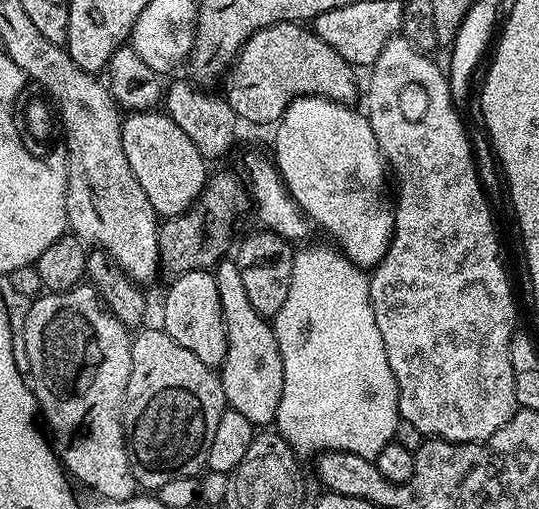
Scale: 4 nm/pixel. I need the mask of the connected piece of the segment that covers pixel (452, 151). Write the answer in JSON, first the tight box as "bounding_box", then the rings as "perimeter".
{"bounding_box":[365,35,517,443],"perimeter":[[[396,35],[396,36],[394,36],[394,37],[392,37],[392,38],[391,38],[391,41],[390,41],[390,42],[389,42],[389,43],[385,43],[385,47],[384,47],[384,48],[383,48],[383,50],[382,50],[382,51],[381,51],[381,55],[377,55],[377,59],[376,59],[376,60],[375,60],[375,61],[374,61],[374,63],[372,63],[372,64],[371,64],[371,66],[370,66],[370,67],[369,67],[369,73],[371,73],[371,78],[369,78],[369,79],[368,79],[368,81],[367,81],[367,109],[366,109],[366,108],[365,108],[365,116],[366,116],[366,119],[367,119],[367,122],[368,122],[368,123],[370,123],[370,125],[371,125],[371,126],[372,126],[372,127],[373,127],[373,135],[374,135],[374,136],[375,136],[375,138],[376,138],[376,139],[377,139],[377,143],[378,143],[378,144],[379,144],[379,150],[381,150],[381,152],[383,152],[383,156],[384,156],[384,158],[385,158],[385,161],[386,161],[386,164],[387,164],[387,165],[388,165],[388,166],[389,166],[389,169],[390,169],[390,172],[391,172],[391,173],[392,173],[392,174],[393,174],[393,177],[394,177],[394,173],[393,173],[393,172],[395,172],[395,177],[396,177],[396,179],[397,179],[397,180],[399,180],[399,201],[398,201],[398,197],[397,197],[397,204],[396,204],[396,205],[395,205],[395,206],[394,206],[394,210],[395,210],[395,230],[394,230],[394,231],[393,231],[393,235],[392,235],[392,236],[391,236],[391,242],[390,242],[390,243],[389,243],[389,247],[388,247],[388,248],[387,248],[387,250],[386,250],[386,251],[385,251],[385,255],[384,255],[384,256],[383,256],[383,257],[382,257],[382,258],[381,258],[381,259],[380,259],[380,261],[379,261],[379,264],[378,264],[378,265],[376,265],[376,266],[374,266],[374,268],[372,268],[372,269],[371,269],[371,270],[370,270],[370,273],[369,273],[369,276],[370,276],[370,279],[371,279],[371,306],[372,306],[372,307],[373,307],[373,319],[377,319],[377,327],[378,327],[378,329],[380,329],[380,330],[381,330],[381,339],[385,339],[385,355],[386,355],[386,356],[387,356],[387,362],[388,362],[388,363],[389,363],[389,371],[393,371],[393,375],[394,375],[394,376],[395,376],[395,378],[396,378],[396,379],[397,379],[397,387],[398,387],[398,388],[399,388],[399,416],[400,416],[400,418],[403,418],[403,419],[405,419],[405,420],[408,420],[408,421],[409,421],[409,422],[410,422],[410,423],[413,423],[413,426],[415,426],[415,427],[417,427],[417,430],[419,430],[419,431],[420,431],[420,433],[422,433],[422,436],[423,436],[423,437],[424,437],[424,438],[427,438],[427,439],[430,439],[430,438],[433,438],[433,437],[440,437],[440,439],[442,439],[442,440],[443,440],[443,441],[460,441],[460,442],[461,442],[461,443],[469,443],[469,442],[470,442],[470,441],[478,441],[478,442],[480,442],[480,443],[482,443],[482,442],[485,442],[485,441],[488,441],[488,439],[489,439],[489,438],[491,438],[491,437],[492,437],[492,435],[493,435],[493,434],[495,434],[495,432],[496,432],[496,431],[498,431],[498,430],[499,430],[499,429],[500,429],[500,427],[501,427],[501,426],[502,426],[502,425],[503,425],[503,424],[505,424],[505,422],[507,422],[507,421],[508,421],[508,419],[510,419],[510,417],[512,417],[512,415],[514,415],[514,414],[515,414],[515,410],[516,410],[516,408],[517,408],[517,406],[516,406],[516,403],[515,403],[515,384],[514,384],[514,383],[513,383],[513,363],[512,363],[512,362],[510,362],[510,360],[509,360],[509,343],[510,343],[510,342],[511,342],[511,336],[512,336],[512,335],[514,335],[514,334],[515,334],[515,332],[517,332],[517,325],[515,325],[515,297],[514,297],[514,295],[513,295],[513,294],[511,294],[511,281],[510,281],[510,279],[509,279],[509,278],[507,278],[507,269],[506,269],[506,267],[505,267],[505,266],[503,266],[503,257],[502,257],[502,255],[501,255],[501,254],[499,254],[499,237],[498,237],[498,235],[497,235],[497,234],[495,234],[495,221],[494,221],[494,219],[493,219],[493,218],[491,218],[491,209],[490,209],[490,207],[489,207],[489,206],[487,206],[487,197],[488,197],[488,194],[487,194],[487,193],[486,193],[486,192],[485,192],[485,190],[484,190],[484,188],[483,188],[483,184],[481,184],[481,182],[480,182],[480,181],[479,181],[479,172],[478,172],[478,171],[477,171],[477,170],[476,170],[476,169],[475,169],[475,158],[474,158],[474,156],[473,156],[473,150],[472,150],[472,147],[471,147],[471,138],[470,138],[470,136],[469,136],[469,129],[468,129],[468,126],[467,126],[467,125],[466,125],[466,124],[465,124],[465,125],[464,125],[464,126],[463,126],[463,125],[462,125],[462,123],[461,123],[461,122],[459,122],[459,119],[461,119],[461,113],[460,113],[460,112],[459,112],[459,111],[458,111],[458,110],[456,110],[456,109],[455,109],[455,107],[454,107],[454,103],[452,103],[452,101],[451,101],[451,97],[450,97],[450,83],[449,83],[449,81],[448,81],[448,74],[447,74],[447,73],[446,73],[446,72],[444,72],[444,70],[443,70],[443,69],[442,69],[442,68],[441,68],[441,70],[439,70],[439,69],[438,69],[438,67],[437,67],[437,66],[435,66],[435,65],[434,65],[434,63],[433,63],[433,62],[431,62],[431,61],[430,61],[430,60],[431,60],[431,59],[432,59],[432,58],[431,58],[431,57],[430,57],[430,56],[428,56],[428,54],[425,54],[425,53],[422,53],[422,51],[420,51],[420,49],[419,49],[419,48],[417,48],[417,47],[416,47],[416,45],[415,45],[415,44],[413,44],[413,43],[412,43],[412,42],[411,42],[411,41],[409,41],[409,40],[407,40],[407,38],[406,38],[406,37],[404,37],[404,36],[402,36],[402,35]]]}

